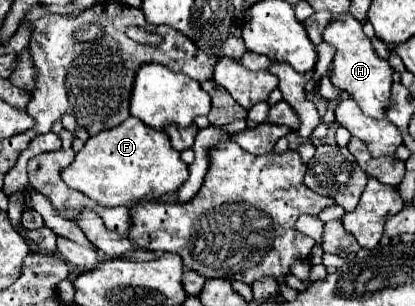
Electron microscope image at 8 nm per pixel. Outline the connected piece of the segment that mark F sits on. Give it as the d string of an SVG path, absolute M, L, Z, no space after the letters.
M130 116L124 124L90 136L60 176L70 188L84 192L102 206L130 206L136 200L158 200L166 192L178 190L188 180L188 166L172 148L166 132L148 128Z

